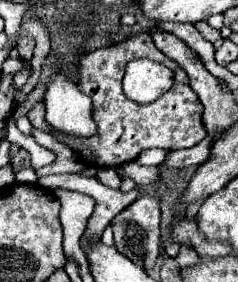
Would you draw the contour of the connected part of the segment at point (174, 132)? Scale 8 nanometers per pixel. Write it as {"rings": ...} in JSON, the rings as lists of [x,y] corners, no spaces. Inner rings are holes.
{"rings":[[[147,32],[135,34],[119,44],[99,48],[99,50],[85,54],[79,60],[77,72],[79,72],[79,82],[77,82],[79,90],[83,94],[91,96],[91,100],[93,100],[93,120],[97,124],[97,134],[93,134],[89,138],[79,138],[79,136],[69,136],[65,132],[55,132],[55,128],[49,126],[45,120],[45,100],[35,102],[33,108],[27,112],[27,118],[31,120],[31,124],[35,128],[53,134],[59,142],[69,146],[87,166],[117,168],[125,162],[135,160],[139,156],[139,152],[145,148],[165,148],[165,150],[191,148],[193,144],[201,142],[207,136],[203,122],[201,122],[203,106],[201,106],[201,100],[197,98],[195,90],[191,88],[187,74],[183,72],[183,68],[179,68],[179,64],[169,60],[155,46],[151,34],[147,34]],[[137,58],[155,60],[155,62],[173,70],[173,88],[151,104],[137,104],[137,102],[129,100],[121,88],[121,80],[123,80],[127,64]]]}

